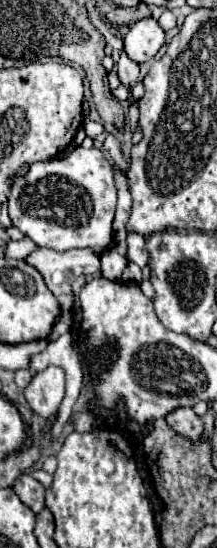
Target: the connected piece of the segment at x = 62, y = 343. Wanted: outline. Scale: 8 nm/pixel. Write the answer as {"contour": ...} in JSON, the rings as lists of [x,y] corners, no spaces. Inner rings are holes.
{"contour":[[[71,332],[53,340],[41,354],[33,354],[33,358],[29,358],[29,372],[35,374],[35,372],[39,372],[51,364],[61,366],[66,375],[66,395],[59,408],[59,416],[53,424],[53,438],[57,438],[61,434],[63,426],[67,424],[71,410],[73,410],[73,404],[77,402],[81,386],[83,386],[81,356],[79,356],[77,348],[73,346],[73,334]]]}

